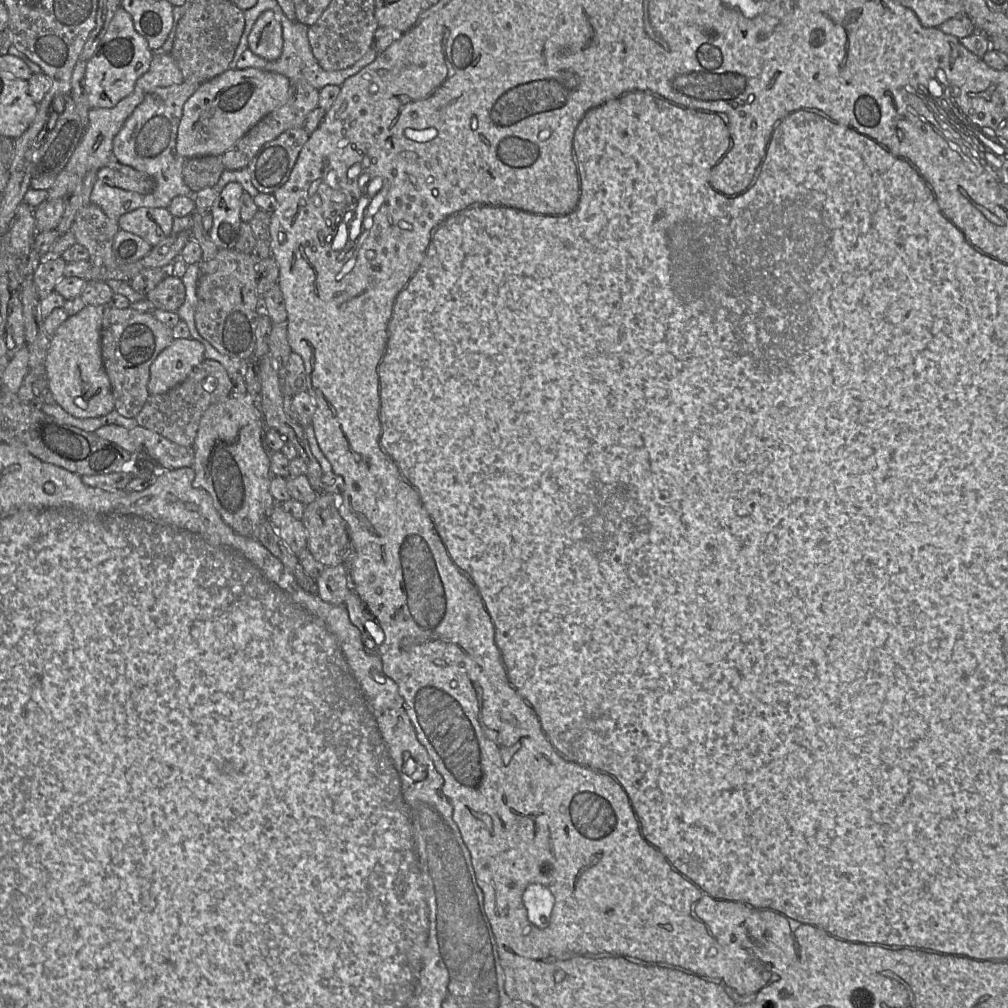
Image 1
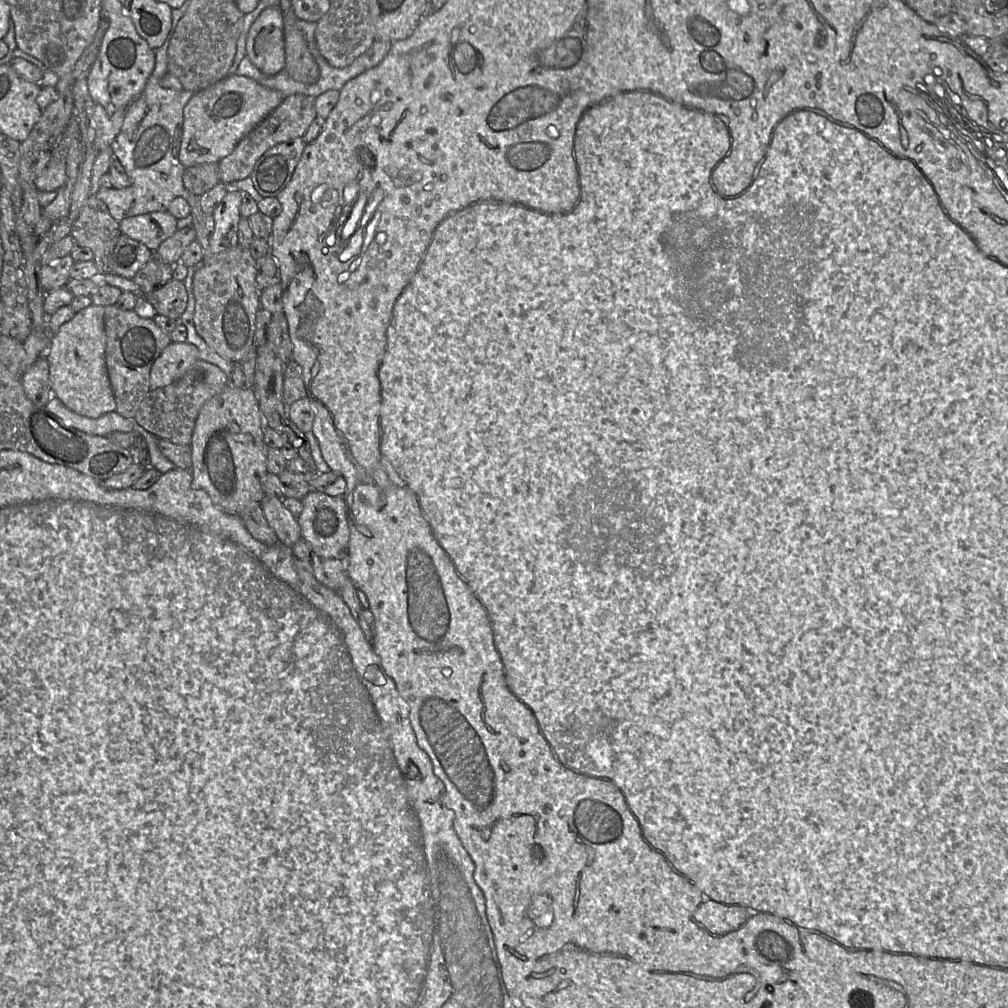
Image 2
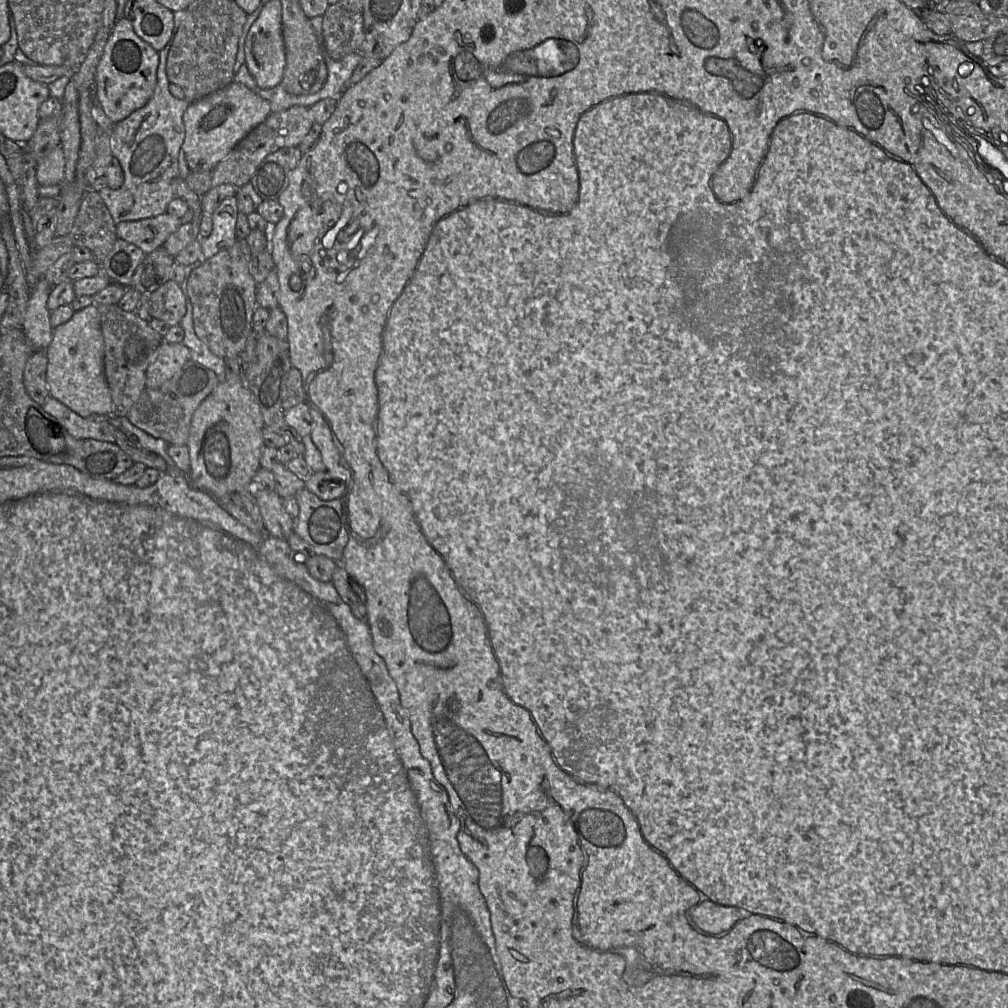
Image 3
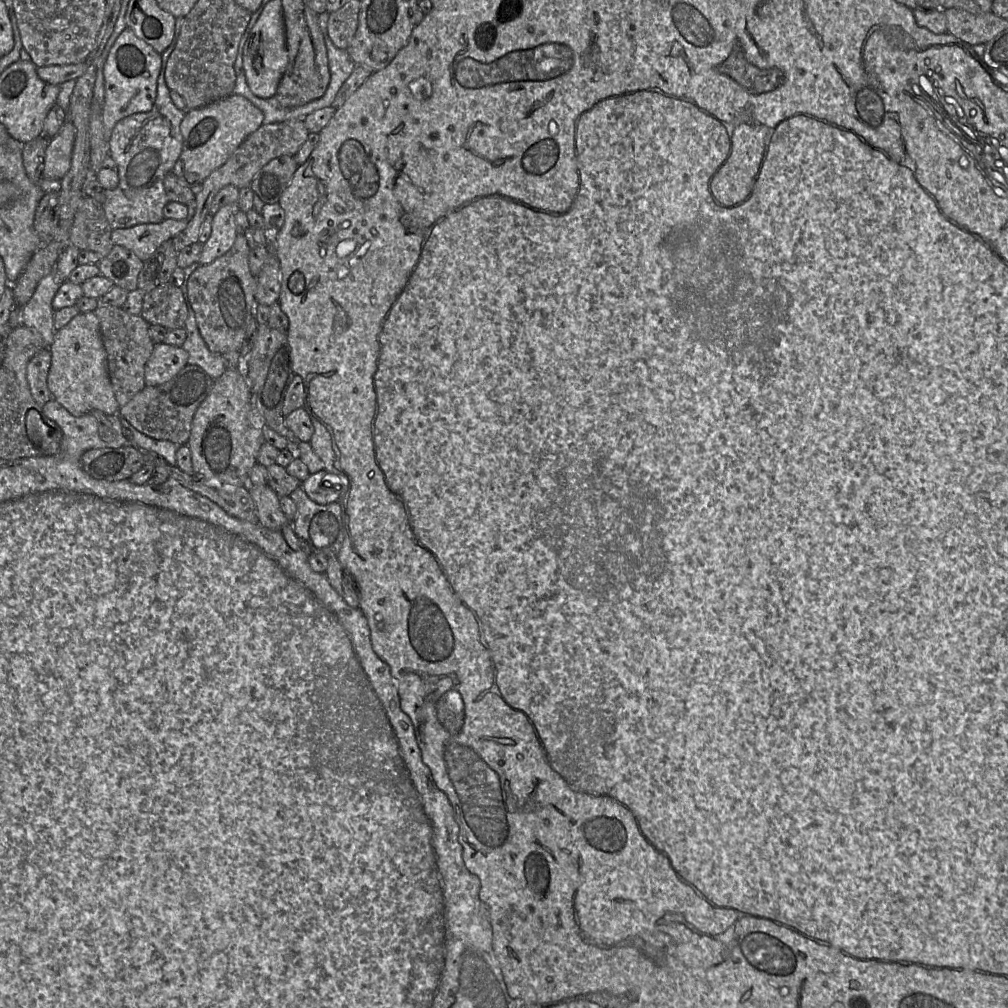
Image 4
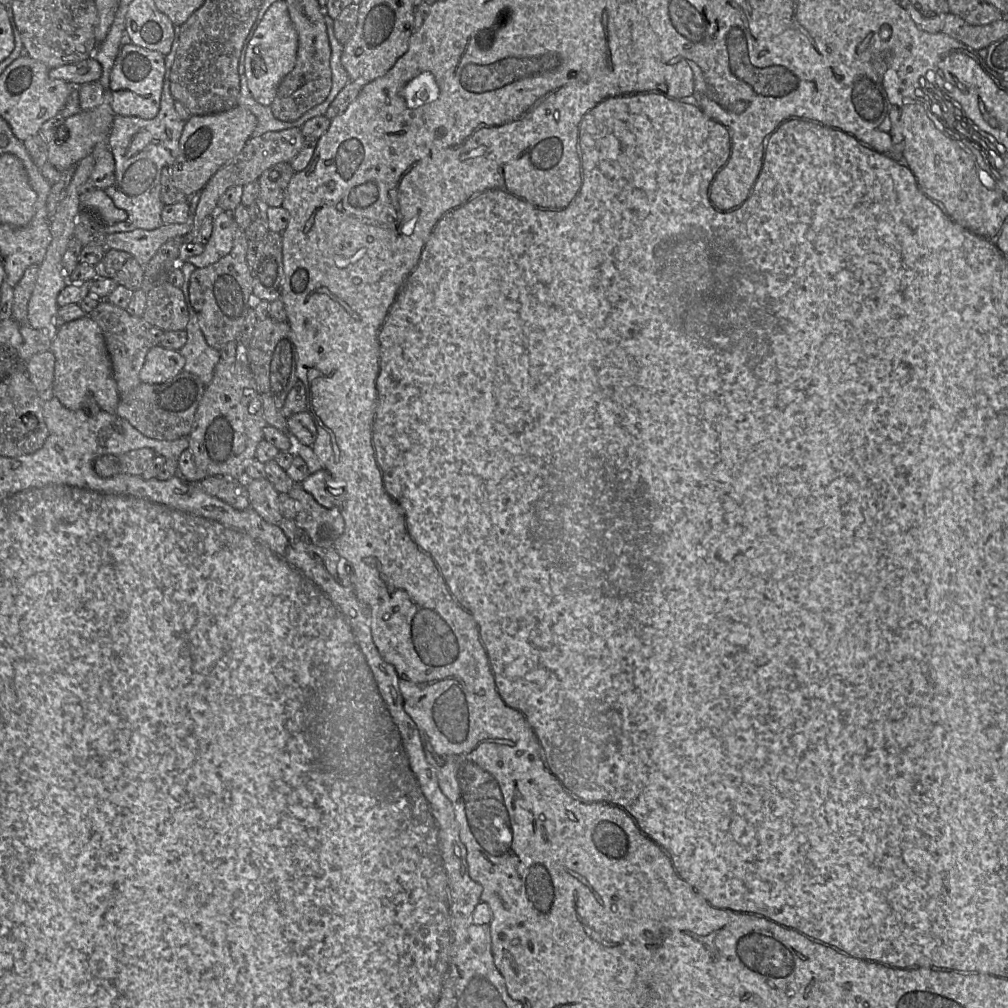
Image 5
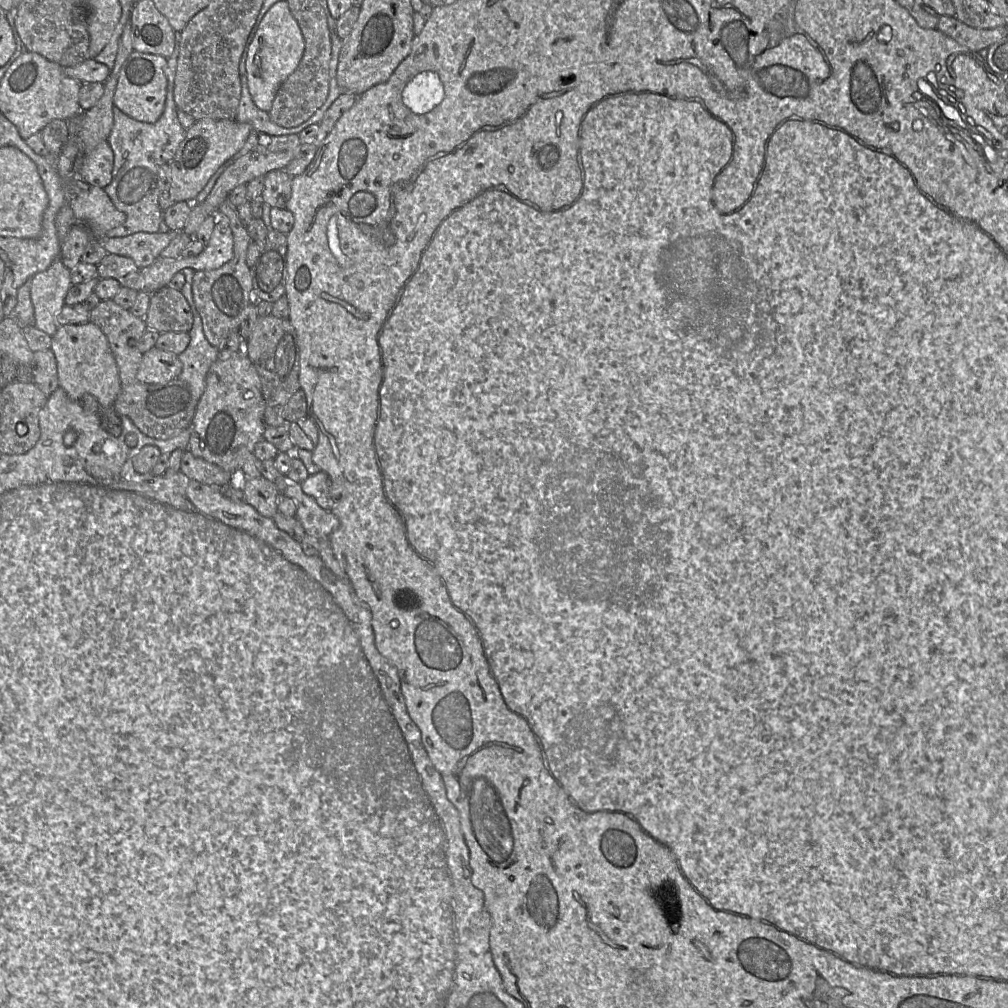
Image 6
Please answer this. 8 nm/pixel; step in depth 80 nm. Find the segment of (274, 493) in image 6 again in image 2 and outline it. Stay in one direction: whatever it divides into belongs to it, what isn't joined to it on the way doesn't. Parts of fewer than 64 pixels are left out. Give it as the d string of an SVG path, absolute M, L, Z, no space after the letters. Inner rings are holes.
M265 495L260 506L279 542L292 547L302 538L297 518L283 506L281 498Z

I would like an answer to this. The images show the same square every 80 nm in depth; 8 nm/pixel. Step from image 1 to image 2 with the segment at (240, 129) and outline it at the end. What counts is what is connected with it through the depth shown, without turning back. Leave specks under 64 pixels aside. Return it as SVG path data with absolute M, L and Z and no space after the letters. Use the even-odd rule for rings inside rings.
M236 74L228 75L214 85L195 93L184 107L180 162L185 168L219 163L283 100L279 92Z

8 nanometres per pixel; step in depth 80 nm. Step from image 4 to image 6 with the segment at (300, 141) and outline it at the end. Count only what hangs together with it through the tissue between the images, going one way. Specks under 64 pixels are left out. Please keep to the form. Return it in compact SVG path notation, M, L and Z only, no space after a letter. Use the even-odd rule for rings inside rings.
M296 134L282 136L260 135L259 144L245 155L233 160L218 178L212 191L203 202L206 210L217 214L218 208L228 198L233 189L240 185L246 185L255 178L264 177L273 170L286 168L294 159L300 145L299 135Z

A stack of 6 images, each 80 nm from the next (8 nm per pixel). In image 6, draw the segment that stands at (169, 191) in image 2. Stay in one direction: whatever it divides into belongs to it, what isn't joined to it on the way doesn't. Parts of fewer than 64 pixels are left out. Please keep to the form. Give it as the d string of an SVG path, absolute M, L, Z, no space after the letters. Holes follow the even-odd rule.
M175 32L173 54L167 59L167 95L162 116L155 123L137 121L113 108L114 125L108 143L114 153L114 167L111 183L103 188L114 206L126 215L123 225L110 230L106 237L126 237L135 233L157 233L163 219L163 211L159 205L159 168L173 160L180 144L185 138L186 130L178 120L174 100L174 80L180 50L180 34Z

